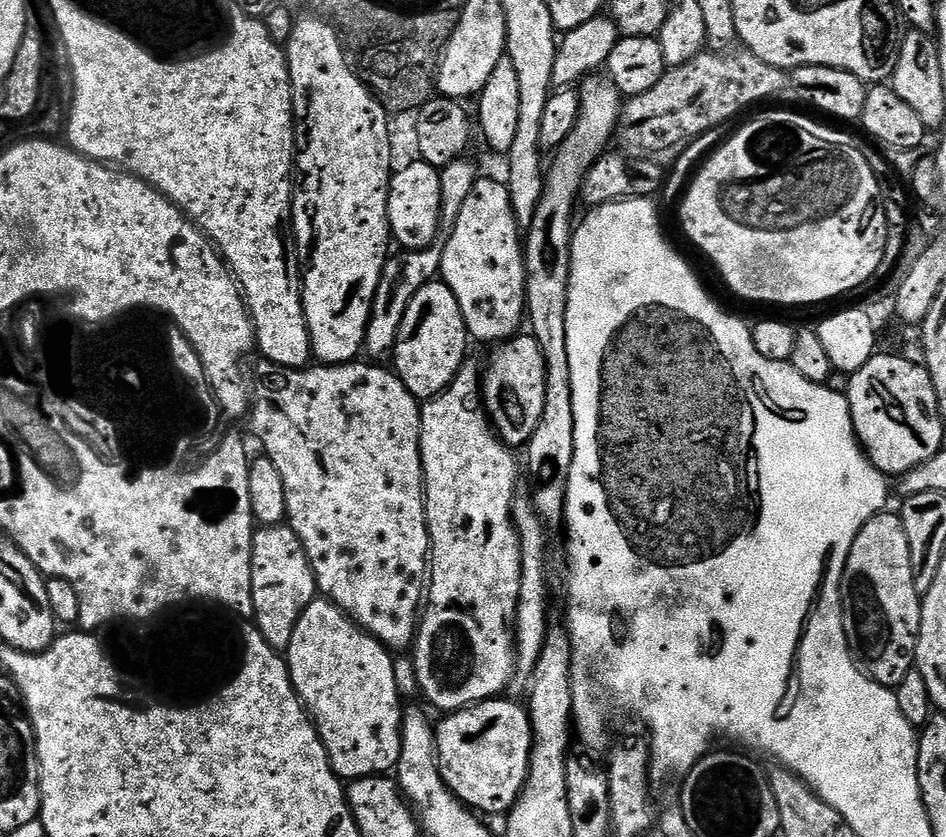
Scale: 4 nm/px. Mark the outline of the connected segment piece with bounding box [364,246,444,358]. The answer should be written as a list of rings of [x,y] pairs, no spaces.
[[[433,246],[423,248],[417,252],[401,251],[401,256],[393,255],[388,265],[382,270],[382,278],[378,282],[378,290],[374,294],[370,322],[366,330],[364,346],[369,357],[380,358],[393,351],[398,338],[398,330],[402,326],[402,318],[418,290],[426,286],[431,280],[440,276],[440,263],[442,262],[443,247]]]

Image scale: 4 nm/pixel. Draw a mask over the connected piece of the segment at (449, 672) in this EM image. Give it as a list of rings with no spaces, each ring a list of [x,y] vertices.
[[[472,362],[465,363],[460,373],[455,376],[445,392],[433,396],[431,400],[423,401],[420,410],[420,457],[424,467],[424,509],[428,523],[428,543],[430,545],[430,579],[426,584],[426,603],[416,629],[414,647],[410,657],[416,666],[417,681],[420,683],[422,696],[429,700],[440,714],[457,712],[469,708],[472,704],[480,704],[484,700],[494,700],[512,680],[512,675],[518,672],[518,657],[516,655],[516,634],[513,625],[516,623],[516,611],[520,601],[520,535],[512,522],[512,505],[517,499],[516,493],[516,460],[512,457],[513,449],[505,444],[491,426],[487,418],[482,399],[482,372],[475,368]]]

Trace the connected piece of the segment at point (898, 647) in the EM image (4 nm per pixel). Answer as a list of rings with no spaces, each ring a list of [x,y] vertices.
[[[892,510],[879,512],[854,538],[840,579],[848,645],[857,665],[874,682],[895,690],[902,678],[913,671],[916,640],[920,636],[921,599],[914,586],[910,542],[906,542],[906,530],[899,515]]]

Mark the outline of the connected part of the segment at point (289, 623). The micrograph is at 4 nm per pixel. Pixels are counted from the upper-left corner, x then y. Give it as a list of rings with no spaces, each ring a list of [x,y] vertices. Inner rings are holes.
[[[287,523],[257,527],[252,533],[252,610],[258,635],[266,638],[275,652],[287,653],[290,638],[294,638],[294,626],[298,626],[298,618],[302,618],[306,606],[310,606],[317,596],[316,575],[298,534],[294,534]]]

